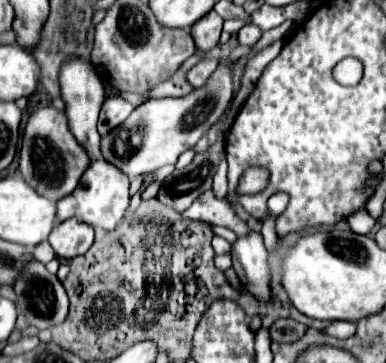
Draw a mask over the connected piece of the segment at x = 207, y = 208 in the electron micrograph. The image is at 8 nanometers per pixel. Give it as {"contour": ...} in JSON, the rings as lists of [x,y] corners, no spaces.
{"contour":[[[208,190],[204,194],[200,194],[200,198],[194,200],[194,204],[184,210],[182,214],[188,220],[204,220],[206,224],[220,224],[226,226],[230,230],[234,230],[238,236],[248,232],[246,222],[236,214],[234,204],[224,196],[224,198],[216,198],[214,190]]]}

